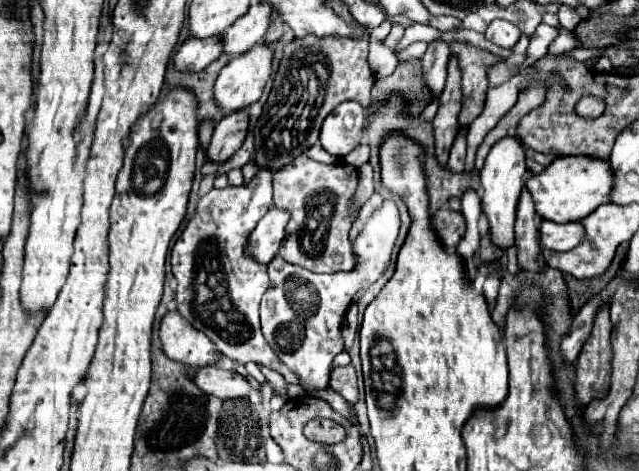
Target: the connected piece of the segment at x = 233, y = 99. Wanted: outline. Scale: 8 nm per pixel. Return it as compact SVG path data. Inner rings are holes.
M262 43L262 45L254 45L250 51L242 53L240 57L230 59L230 63L220 71L216 85L214 85L214 99L216 99L218 107L222 107L226 113L234 113L234 111L246 109L254 101L258 101L264 91L264 85L272 73L272 57L274 57L272 45Z

